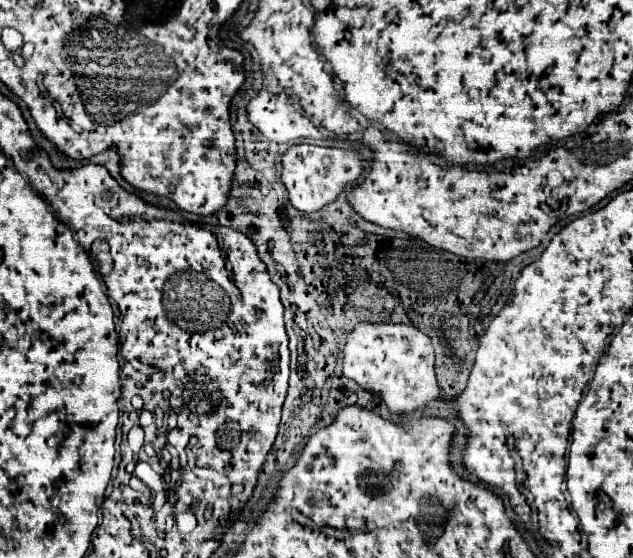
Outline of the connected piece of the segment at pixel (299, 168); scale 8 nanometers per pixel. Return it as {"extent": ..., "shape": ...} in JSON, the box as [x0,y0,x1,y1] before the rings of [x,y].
{"extent":[281,145,363,213],"shape":[[[293,145],[283,155],[283,173],[281,181],[289,191],[289,201],[295,209],[303,213],[313,213],[329,203],[333,203],[347,185],[355,183],[363,173],[363,157],[349,149],[339,147],[319,147],[319,145]]]}

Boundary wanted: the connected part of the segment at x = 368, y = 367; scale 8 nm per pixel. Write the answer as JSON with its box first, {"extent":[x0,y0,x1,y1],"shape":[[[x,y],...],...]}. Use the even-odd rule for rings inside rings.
{"extent":[343,323,445,415],"shape":[[[359,323],[347,337],[343,375],[381,397],[393,415],[409,415],[431,401],[445,401],[435,375],[435,354],[425,333],[409,325]]]}

